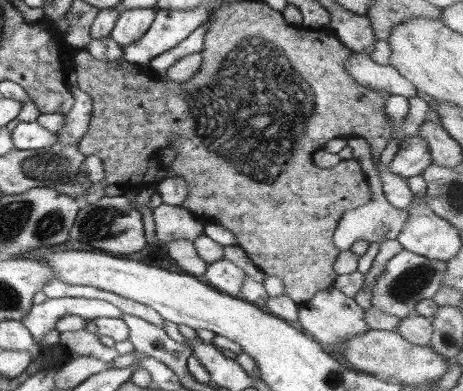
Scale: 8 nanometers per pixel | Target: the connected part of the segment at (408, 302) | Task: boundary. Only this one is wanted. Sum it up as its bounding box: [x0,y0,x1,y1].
[371,250,446,320]

